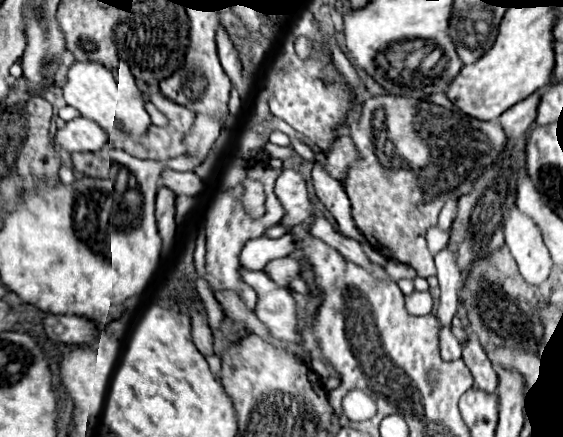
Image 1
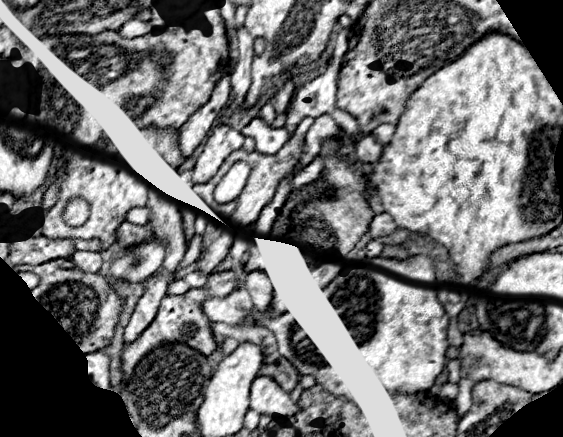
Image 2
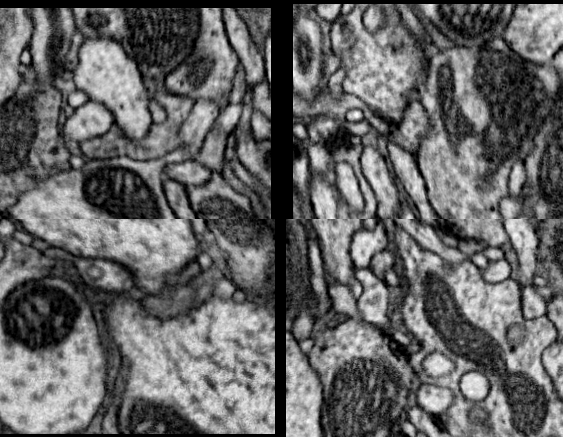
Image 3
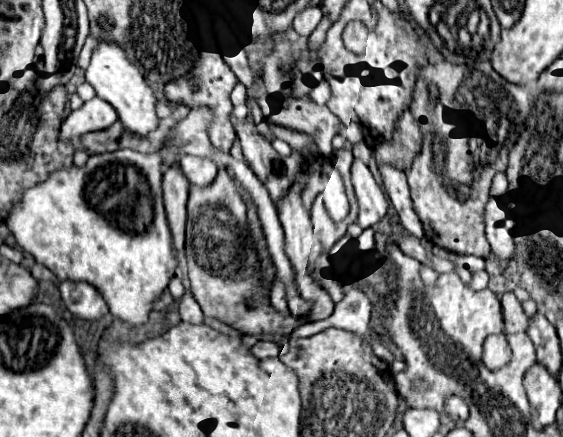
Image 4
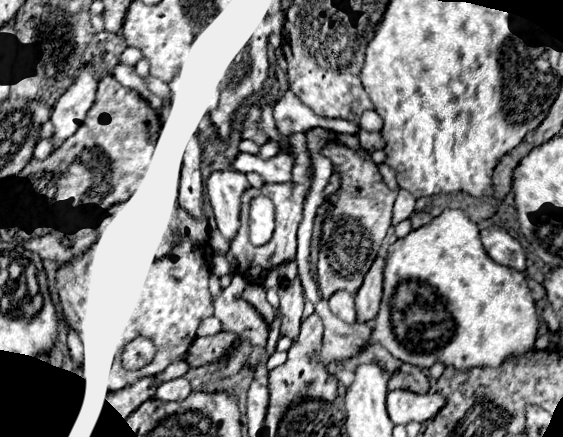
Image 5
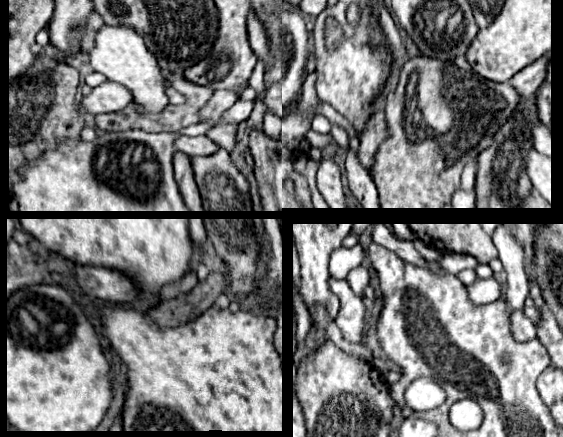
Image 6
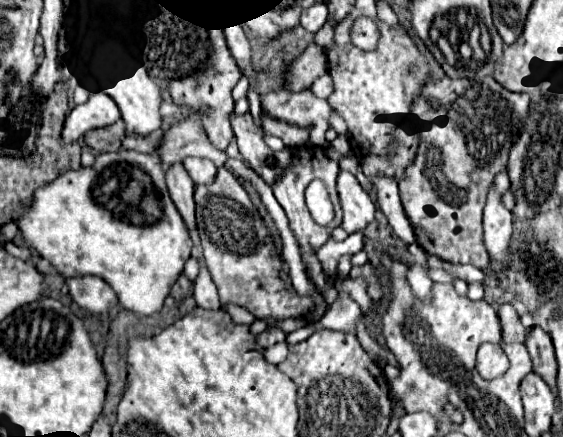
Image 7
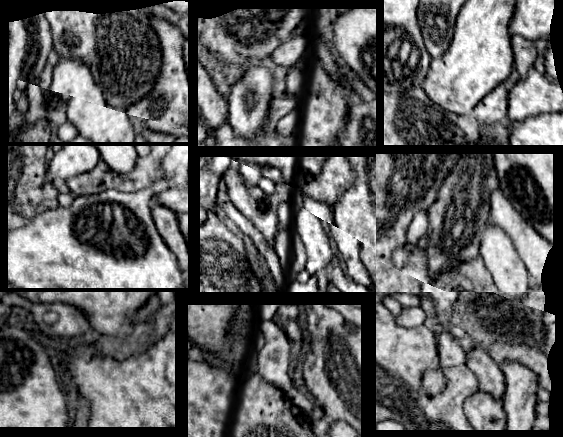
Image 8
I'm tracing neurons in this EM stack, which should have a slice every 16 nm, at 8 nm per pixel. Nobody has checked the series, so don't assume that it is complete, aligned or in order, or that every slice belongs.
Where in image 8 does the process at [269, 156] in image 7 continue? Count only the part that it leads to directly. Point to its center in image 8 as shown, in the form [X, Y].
[261, 209]

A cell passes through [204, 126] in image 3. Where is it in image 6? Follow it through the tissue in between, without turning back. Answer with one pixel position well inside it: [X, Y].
[222, 101]

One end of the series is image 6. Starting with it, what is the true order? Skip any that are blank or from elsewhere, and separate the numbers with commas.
6, 1, 3, 8, 2, 4, 5, 7

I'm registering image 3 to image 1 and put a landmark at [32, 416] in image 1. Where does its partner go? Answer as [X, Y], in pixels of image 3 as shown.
[80, 374]

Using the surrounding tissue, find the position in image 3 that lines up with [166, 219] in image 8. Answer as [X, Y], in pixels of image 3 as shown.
[176, 192]

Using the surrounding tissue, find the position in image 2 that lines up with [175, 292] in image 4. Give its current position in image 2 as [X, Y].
[378, 246]

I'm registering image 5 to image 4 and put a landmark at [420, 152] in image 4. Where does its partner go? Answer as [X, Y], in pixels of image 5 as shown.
[112, 205]

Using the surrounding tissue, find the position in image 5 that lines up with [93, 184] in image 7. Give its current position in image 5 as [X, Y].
[446, 342]

